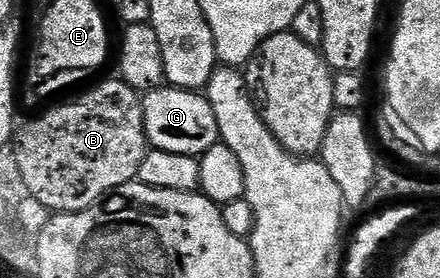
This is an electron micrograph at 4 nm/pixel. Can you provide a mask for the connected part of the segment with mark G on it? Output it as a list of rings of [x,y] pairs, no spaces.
[[[165,86],[153,92],[143,93],[142,103],[144,129],[149,145],[155,151],[199,158],[206,150],[221,143],[218,118],[214,118],[214,106],[210,106],[207,95],[190,88]]]

